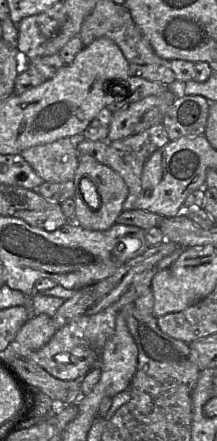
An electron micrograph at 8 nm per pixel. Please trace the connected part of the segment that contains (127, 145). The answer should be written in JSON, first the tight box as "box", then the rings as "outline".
{"box":[106,123,169,211],"outline":[[[162,123],[155,124],[139,134],[108,142],[106,162],[128,186],[123,211],[134,208],[141,192],[142,170],[146,160],[169,142]]]}

